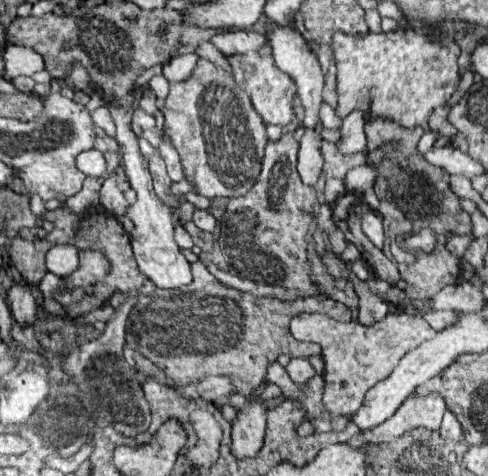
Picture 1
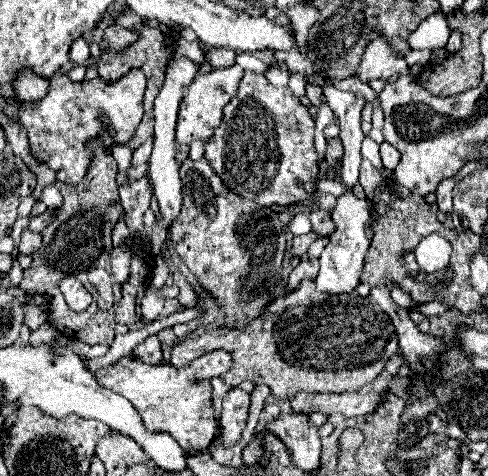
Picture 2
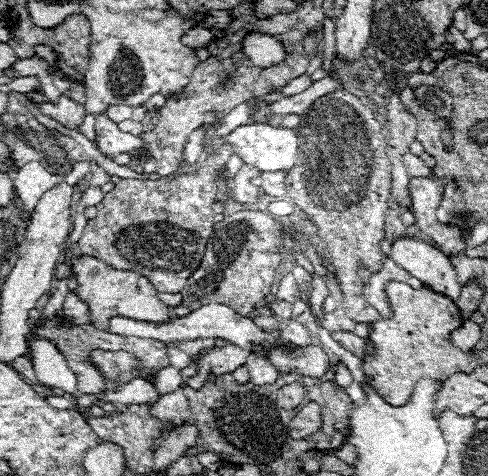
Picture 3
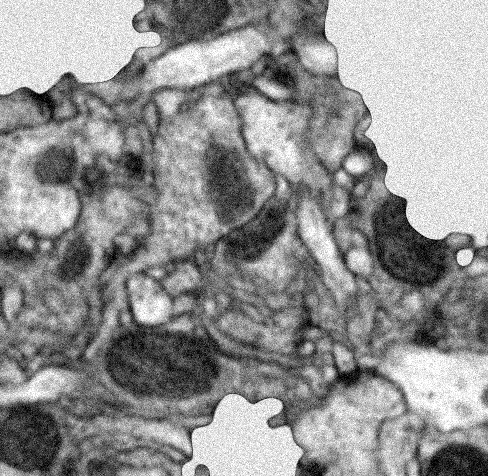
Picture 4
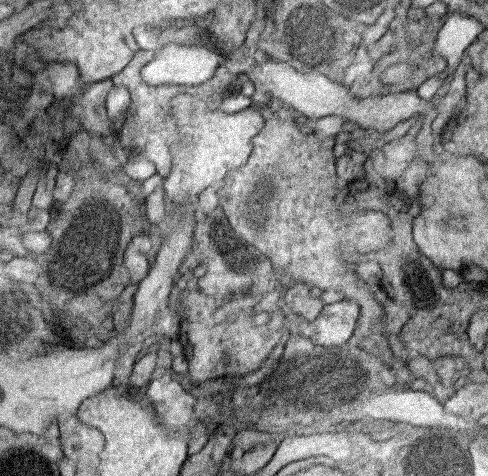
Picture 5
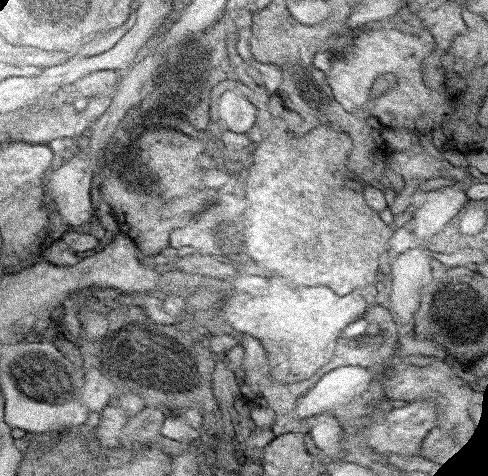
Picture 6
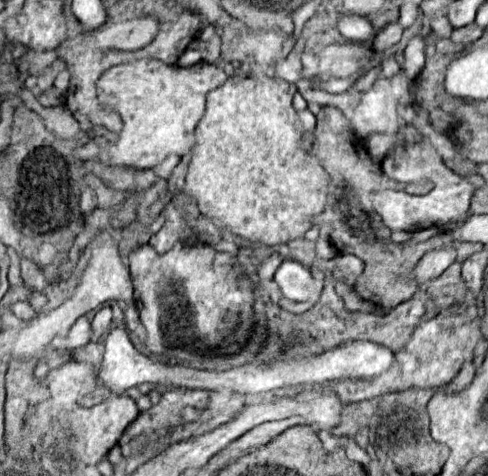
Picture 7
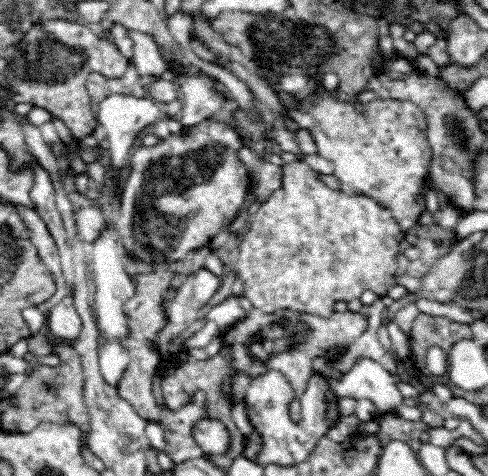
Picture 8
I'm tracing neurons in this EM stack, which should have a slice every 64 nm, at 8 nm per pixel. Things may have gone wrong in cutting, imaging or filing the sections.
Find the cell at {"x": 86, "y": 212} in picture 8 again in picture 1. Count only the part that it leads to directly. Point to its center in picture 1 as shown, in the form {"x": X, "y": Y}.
{"x": 247, "y": 435}

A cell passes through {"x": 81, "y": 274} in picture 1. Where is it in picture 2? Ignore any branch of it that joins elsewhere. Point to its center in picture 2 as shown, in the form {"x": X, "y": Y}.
{"x": 409, "y": 260}

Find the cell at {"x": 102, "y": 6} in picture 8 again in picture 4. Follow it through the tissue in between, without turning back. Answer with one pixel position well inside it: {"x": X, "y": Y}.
{"x": 413, "y": 475}

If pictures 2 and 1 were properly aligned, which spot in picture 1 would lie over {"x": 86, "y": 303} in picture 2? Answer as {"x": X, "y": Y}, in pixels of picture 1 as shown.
{"x": 419, "y": 255}

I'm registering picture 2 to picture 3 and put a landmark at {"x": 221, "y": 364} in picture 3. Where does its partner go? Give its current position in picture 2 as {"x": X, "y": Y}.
{"x": 132, "y": 208}

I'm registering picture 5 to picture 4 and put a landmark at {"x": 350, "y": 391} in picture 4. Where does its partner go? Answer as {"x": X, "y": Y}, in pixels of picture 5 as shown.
{"x": 133, "y": 405}

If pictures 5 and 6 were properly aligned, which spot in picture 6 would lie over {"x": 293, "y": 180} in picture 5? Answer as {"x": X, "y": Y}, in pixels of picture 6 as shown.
{"x": 337, "y": 232}

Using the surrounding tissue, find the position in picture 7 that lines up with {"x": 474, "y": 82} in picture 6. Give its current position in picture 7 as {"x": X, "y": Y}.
{"x": 474, "y": 119}

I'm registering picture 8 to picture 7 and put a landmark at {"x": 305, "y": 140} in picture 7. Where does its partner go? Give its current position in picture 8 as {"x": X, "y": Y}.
{"x": 335, "y": 298}

